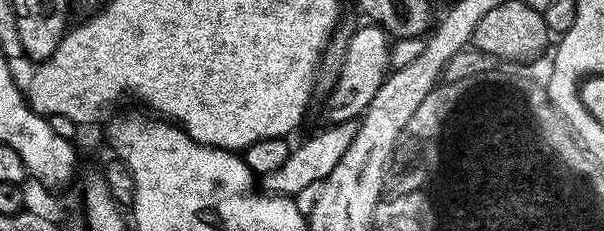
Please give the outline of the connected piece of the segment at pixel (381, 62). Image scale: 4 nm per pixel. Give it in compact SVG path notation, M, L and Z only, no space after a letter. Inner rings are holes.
M375 25L357 26L346 49L345 63L342 65L341 75L327 102L323 104L324 115L329 124L351 123L364 111L374 99L375 93L384 83L384 78L389 72L388 52L390 46L389 36L384 28Z

